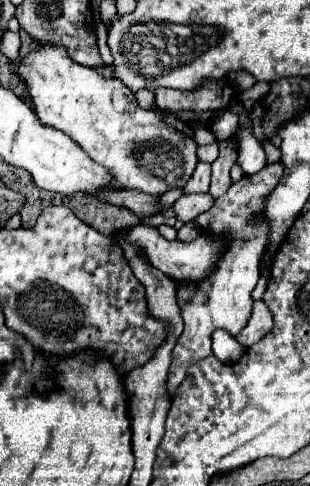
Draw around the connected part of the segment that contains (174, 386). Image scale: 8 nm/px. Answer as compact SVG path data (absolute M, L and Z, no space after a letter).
M272 163L256 175L244 175L240 181L234 181L230 185L228 193L222 197L222 207L218 197L206 213L200 213L196 217L196 225L204 233L224 235L228 239L228 251L220 259L220 265L216 267L212 277L196 283L198 297L192 299L192 305L186 305L182 309L184 331L172 351L172 365L166 379L166 391L170 393L170 399L176 397L178 387L188 379L188 369L212 355L212 333L216 329L224 329L230 335L238 335L252 315L252 289L260 275L258 263L268 239L268 229L264 224L255 222L254 217L263 212L264 197L278 185L282 171L282 163Z

